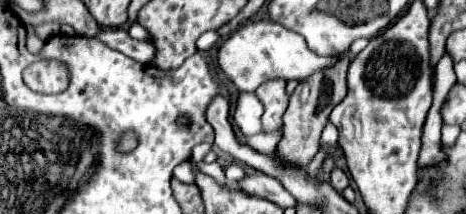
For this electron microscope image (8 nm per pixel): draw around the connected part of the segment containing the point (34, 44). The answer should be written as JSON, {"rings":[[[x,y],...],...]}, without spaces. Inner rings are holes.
{"rings":[[[30,24],[25,25],[27,37],[26,37],[26,48],[32,52],[32,54],[40,54],[40,50],[42,50],[42,46],[44,46],[44,42],[36,36],[34,30],[32,30],[32,26]]]}

